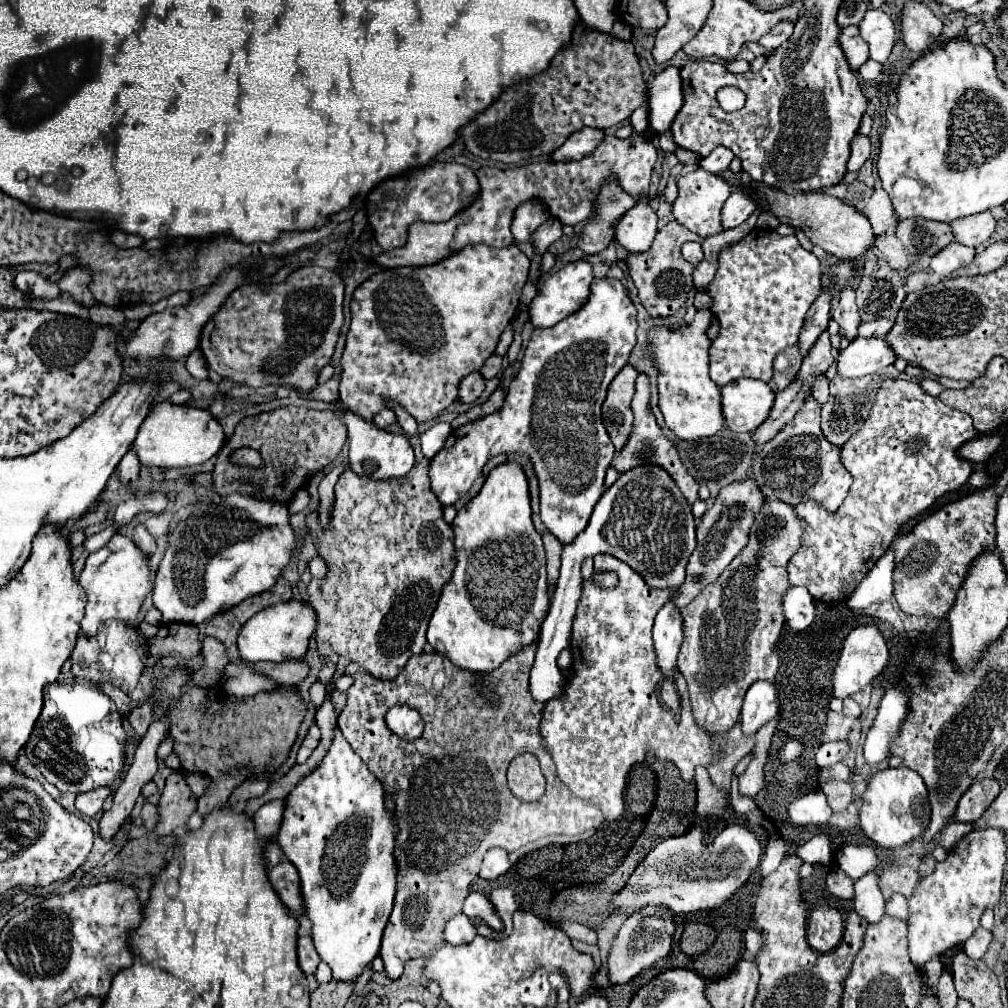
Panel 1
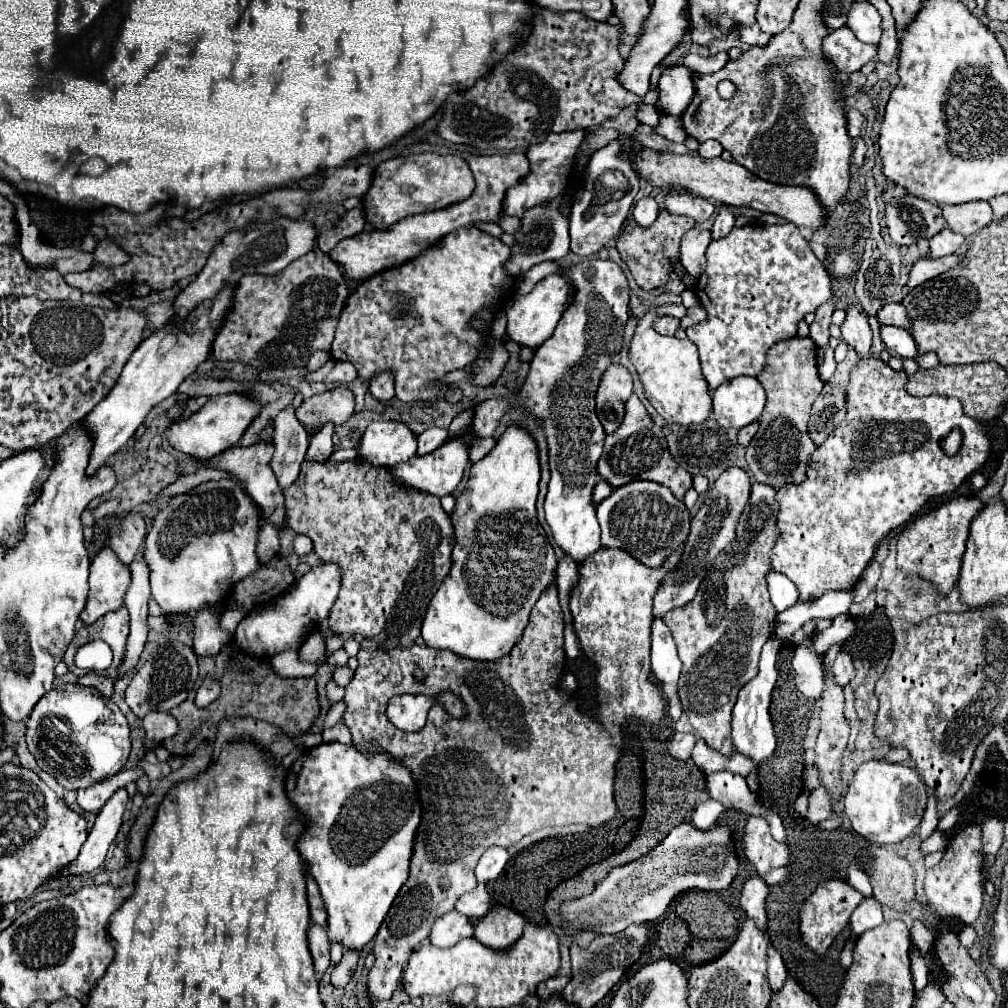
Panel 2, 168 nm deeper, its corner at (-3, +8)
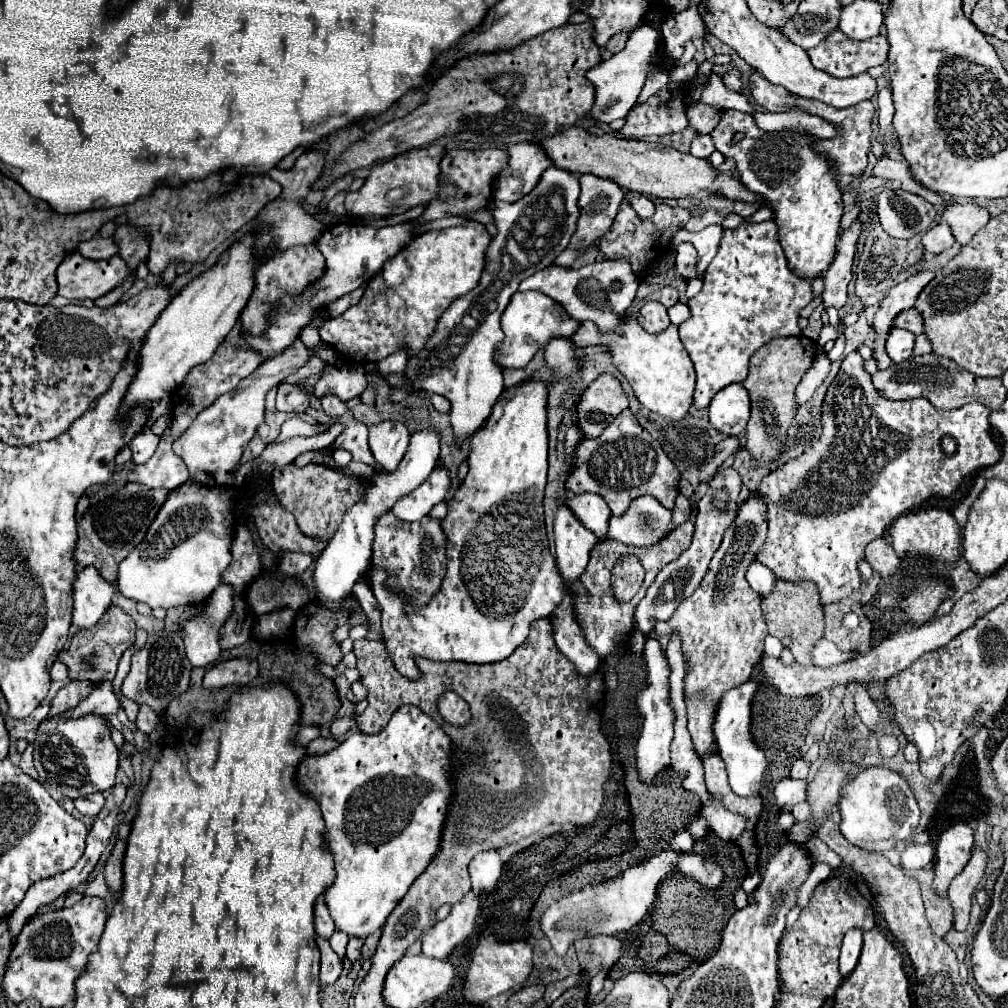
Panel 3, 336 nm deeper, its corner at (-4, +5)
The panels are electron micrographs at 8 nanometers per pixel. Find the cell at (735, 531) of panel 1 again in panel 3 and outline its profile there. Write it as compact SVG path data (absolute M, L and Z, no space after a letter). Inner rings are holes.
M727 468L727 470L723 470L721 474L715 476L715 480L711 482L707 494L697 504L695 534L693 534L691 546L687 548L687 552L683 552L683 556L679 556L679 560L673 560L671 564L667 564L657 574L655 582L651 584L651 588L645 594L645 598L637 604L637 608L635 608L635 626L637 626L637 630L641 630L643 634L651 632L655 628L655 622L669 620L673 616L673 612L677 610L677 606L683 600L687 600L691 596L691 592L697 590L701 578L709 570L709 562L711 562L715 550L721 544L723 532L731 526L731 522L737 516L737 498L739 498L741 486L743 486L741 474L733 468Z

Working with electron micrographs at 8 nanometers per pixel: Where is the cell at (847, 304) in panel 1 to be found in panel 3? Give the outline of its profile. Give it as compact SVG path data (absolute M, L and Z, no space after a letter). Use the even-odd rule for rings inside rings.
M859 352L847 354L841 362L841 370L827 390L821 420L823 434L819 442L799 458L767 474L757 486L769 508L769 532L757 560L771 568L781 580L795 584L809 580L817 584L821 604L825 606L859 592L861 574L857 564L865 560L865 546L881 538L893 520L931 496L949 496L967 474L997 464L1001 452L989 436L987 406L967 404L959 410L937 410L927 398L887 400L873 386ZM943 436L955 438L957 452L953 456L941 450Z

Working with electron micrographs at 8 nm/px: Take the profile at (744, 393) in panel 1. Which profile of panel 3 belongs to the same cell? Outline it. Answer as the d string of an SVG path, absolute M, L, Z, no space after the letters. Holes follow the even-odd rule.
M731 384L711 400L709 422L725 436L739 436L749 422L749 412L751 400L747 388L743 384Z

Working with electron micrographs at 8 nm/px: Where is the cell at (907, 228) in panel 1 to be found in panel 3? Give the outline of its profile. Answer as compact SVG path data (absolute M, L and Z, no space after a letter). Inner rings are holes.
M885 188L877 200L877 216L891 238L907 240L927 232L937 218L937 210L921 196Z

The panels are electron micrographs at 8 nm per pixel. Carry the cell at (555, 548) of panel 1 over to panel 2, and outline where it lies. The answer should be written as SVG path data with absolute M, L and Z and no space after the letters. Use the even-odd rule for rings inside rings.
M550 587L542 593L538 603L530 613L530 621L524 629L524 635L514 645L514 649L496 661L472 661L458 657L450 651L438 651L430 647L410 645L406 649L378 649L376 641L364 639L358 651L358 669L352 681L346 685L346 713L344 723L352 733L354 745L376 747L384 753L390 753L394 759L402 761L418 781L418 795L424 809L422 823L416 833L414 855L410 863L410 877L400 889L386 921L382 921L374 941L374 967L368 973L368 999L372 1005L376 1001L386 1001L392 997L394 989L400 983L402 969L412 953L422 941L428 939L430 929L438 917L454 909L454 903L460 895L476 887L474 867L478 857L488 847L510 847L518 843L524 835L540 827L566 827L566 825L586 825L599 827L610 821L616 813L614 803L614 765L622 750L610 741L606 729L584 713L578 707L578 701L572 693L566 693L558 687L560 677L564 675L564 621L558 603L556 587ZM420 667L426 673L426 681L418 683L414 679L414 669ZM440 691L454 691L468 705L466 719L454 719L444 711L442 705L434 703L428 715L428 723L420 733L404 733L394 729L386 717L388 695L396 693L414 693L414 695L436 695ZM480 705L492 705L492 727L482 715ZM440 879L450 879L450 889L444 893L440 889Z

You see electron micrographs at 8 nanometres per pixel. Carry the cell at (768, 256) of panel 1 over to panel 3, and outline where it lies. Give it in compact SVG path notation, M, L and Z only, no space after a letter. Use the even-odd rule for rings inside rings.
M767 220L727 230L717 256L703 274L703 290L687 302L691 318L679 326L681 342L697 372L695 408L707 408L721 388L743 382L747 378L749 358L763 344L779 336L799 336L799 310L811 300L811 280L797 276L789 268L775 222Z

